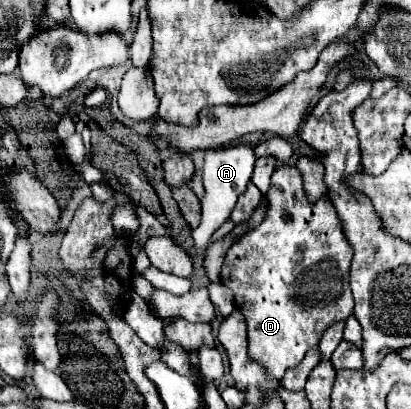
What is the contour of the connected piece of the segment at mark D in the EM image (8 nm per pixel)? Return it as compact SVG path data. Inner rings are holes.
M284 164L274 170L266 202L268 208L264 220L230 246L222 264L220 282L234 292L236 308L240 308L246 318L250 360L258 362L272 378L280 380L288 368L294 368L304 354L318 344L328 326L342 322L352 314L354 300L348 284L352 246L342 234L342 224L338 222L332 202L328 198L320 198L316 204L306 200L302 176L294 166Z

